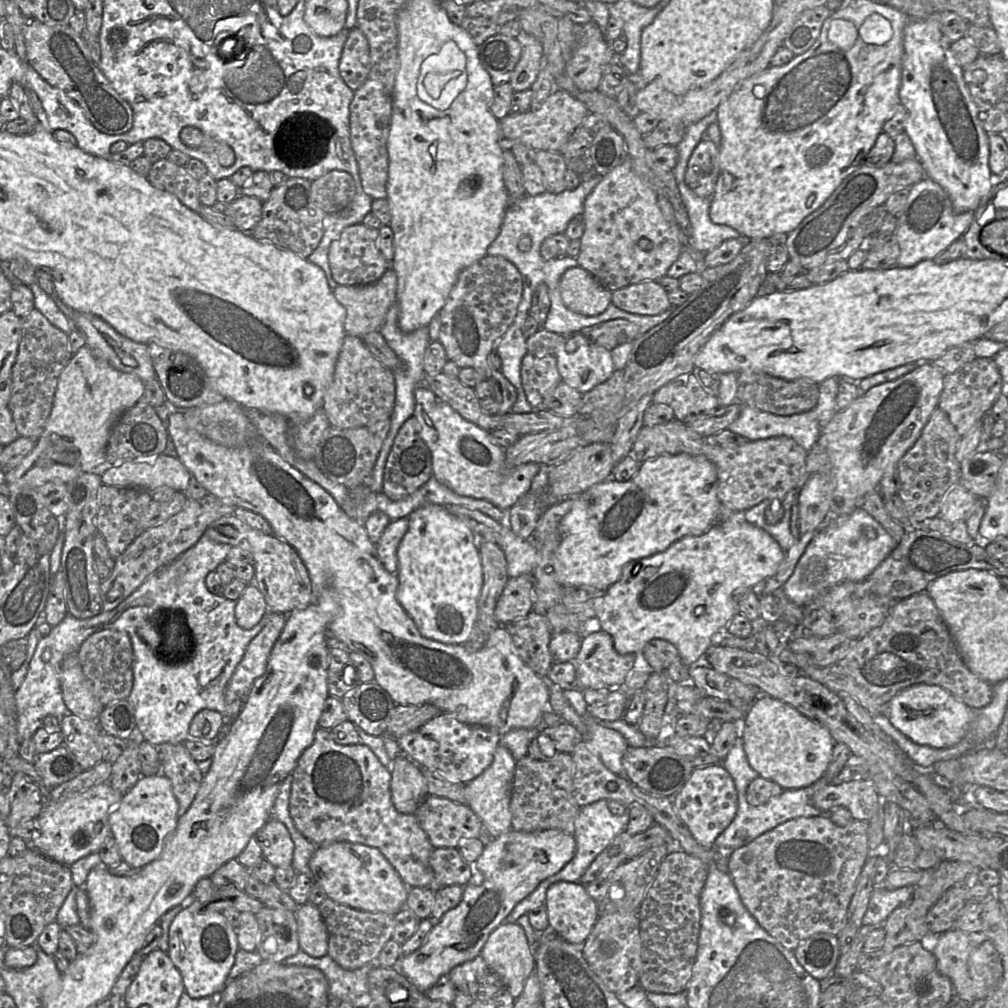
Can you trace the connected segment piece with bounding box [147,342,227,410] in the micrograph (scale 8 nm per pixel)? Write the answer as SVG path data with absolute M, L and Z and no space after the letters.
M150 342L147 346L156 378L163 388L166 401L172 408L185 410L192 407L217 404L227 399L213 389L201 366L188 354L171 350L156 342Z

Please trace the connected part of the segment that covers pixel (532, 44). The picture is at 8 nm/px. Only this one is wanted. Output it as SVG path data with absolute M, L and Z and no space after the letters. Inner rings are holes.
M522 31L516 37L522 46L522 54L509 81L514 92L531 89L540 70L543 48L532 35Z

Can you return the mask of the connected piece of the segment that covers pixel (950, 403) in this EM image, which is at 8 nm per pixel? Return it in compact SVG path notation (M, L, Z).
M976 358L956 372L945 375L938 408L947 414L958 434L964 437L976 424L982 422L984 414L992 409L993 404L1006 388L993 358Z

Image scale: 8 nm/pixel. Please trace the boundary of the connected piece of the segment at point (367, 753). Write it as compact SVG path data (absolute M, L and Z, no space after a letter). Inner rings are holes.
M318 726L313 743L302 752L292 774L289 811L296 828L304 837L317 847L346 841L377 848L408 888L429 887L433 881L429 858L435 848L419 826L415 814L403 814L394 807L390 789L391 772L367 745L360 742L353 745L338 744L330 730Z

